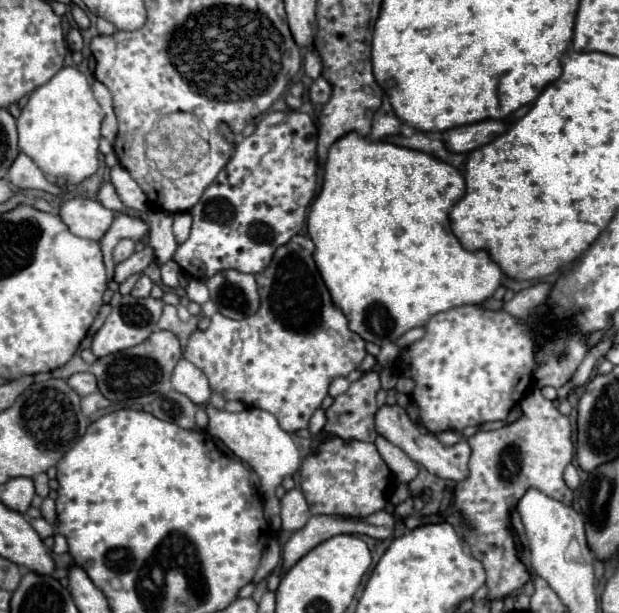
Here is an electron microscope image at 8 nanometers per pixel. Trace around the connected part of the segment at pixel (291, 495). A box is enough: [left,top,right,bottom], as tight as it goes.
[280,489,310,531]

